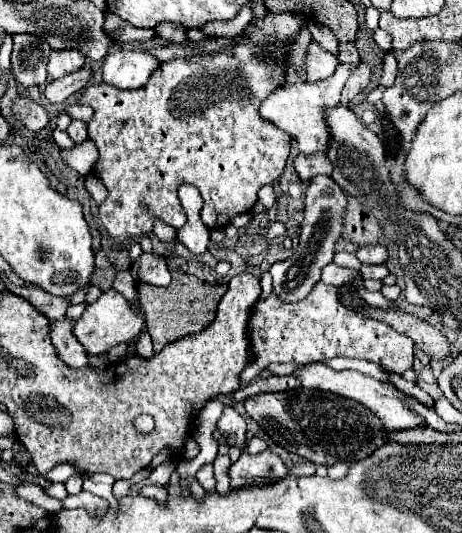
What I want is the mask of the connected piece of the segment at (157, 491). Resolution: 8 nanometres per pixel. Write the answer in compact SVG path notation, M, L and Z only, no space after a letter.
M146 485L142 488L141 493L143 497L148 497L158 501L160 505L164 505L167 501L168 492L164 486L160 485Z

